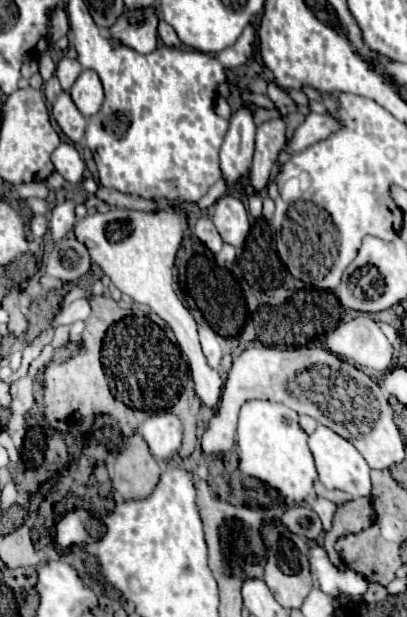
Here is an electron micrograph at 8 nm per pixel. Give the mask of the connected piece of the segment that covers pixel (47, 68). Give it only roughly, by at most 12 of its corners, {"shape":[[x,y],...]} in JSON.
{"shape":[[47,52],[38,58],[39,72],[46,82],[55,71]]}

